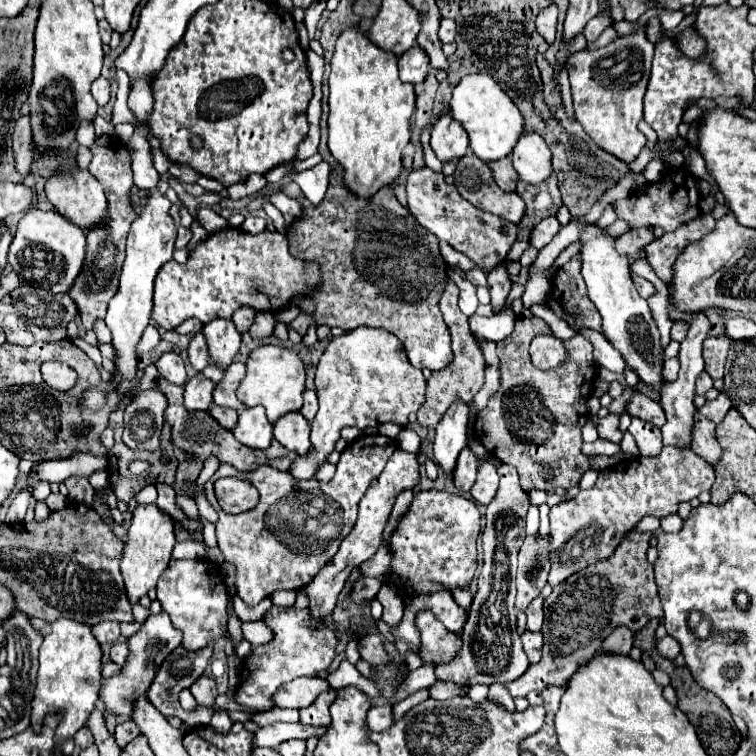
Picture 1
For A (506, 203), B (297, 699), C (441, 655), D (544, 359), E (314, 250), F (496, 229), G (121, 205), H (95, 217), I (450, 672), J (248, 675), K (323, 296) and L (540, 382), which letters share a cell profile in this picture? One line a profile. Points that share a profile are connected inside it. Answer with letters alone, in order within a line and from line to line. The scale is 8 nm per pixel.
A
B
C
D
E K
F
G
H
I
J
L

